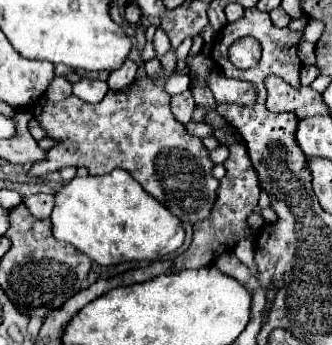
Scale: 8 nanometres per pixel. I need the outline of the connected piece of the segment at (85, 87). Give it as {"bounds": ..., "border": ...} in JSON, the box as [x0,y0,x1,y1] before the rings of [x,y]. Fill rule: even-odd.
{"bounds":[74,78,108,104],"border":[[[82,78],[78,84],[74,84],[74,96],[82,98],[84,102],[90,102],[90,104],[98,104],[106,92],[108,92],[108,84],[102,80]]]}

